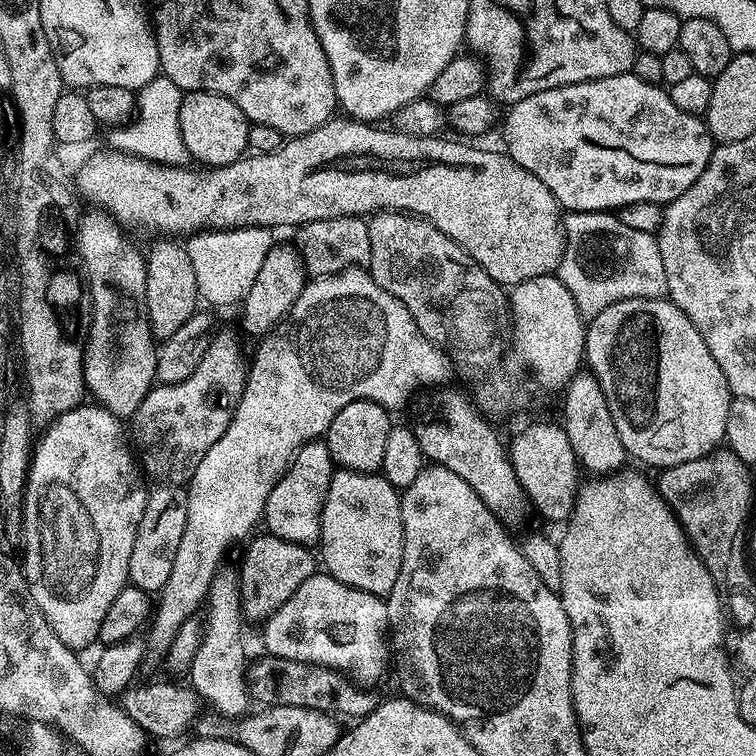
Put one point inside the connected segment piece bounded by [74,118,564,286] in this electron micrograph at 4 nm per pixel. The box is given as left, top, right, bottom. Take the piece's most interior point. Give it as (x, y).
(507, 221)

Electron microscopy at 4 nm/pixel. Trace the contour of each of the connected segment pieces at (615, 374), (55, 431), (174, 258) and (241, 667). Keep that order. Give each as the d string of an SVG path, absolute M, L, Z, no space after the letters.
M626 298L606 306L606 310L587 321L584 359L587 371L602 386L602 394L606 394L606 406L610 406L614 426L618 426L618 438L622 438L622 446L631 459L633 456L655 470L663 470L709 455L717 447L715 444L723 441L726 414L730 414L730 402L734 399L726 374L714 362L714 354L710 354L694 322L671 300Z
M88 403L61 413L43 429L44 437L34 444L28 484L24 487L24 581L50 630L73 650L97 643L106 610L110 610L114 598L128 584L130 550L134 550L134 534L138 522L142 522L142 510L146 510L150 491L130 447L125 425L124 428L120 425L121 417Z
M156 238L146 248L146 306L148 324L152 327L153 337L163 338L174 334L186 318L190 318L198 310L200 291L194 278L194 265L190 262L190 254L183 243L176 238Z
M225 574L217 575L208 591L208 620L204 627L202 646L198 646L198 654L194 654L190 669L191 687L197 697L204 700L209 709L219 712L227 718L240 718L249 711L250 693L246 663L244 664L244 640L240 637L242 613L240 610L240 589L237 581Z

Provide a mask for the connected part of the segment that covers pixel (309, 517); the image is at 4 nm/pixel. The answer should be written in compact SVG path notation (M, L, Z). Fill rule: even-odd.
M323 439L311 440L296 451L292 463L282 475L280 481L270 490L264 503L262 524L271 535L289 540L295 544L312 546L320 539L320 519L326 490L332 481L334 461L327 443Z

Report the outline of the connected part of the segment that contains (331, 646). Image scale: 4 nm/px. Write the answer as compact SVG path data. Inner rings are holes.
M315 572L302 582L263 628L264 650L269 655L326 665L364 684L378 679L390 664L387 601L346 586L325 572Z

